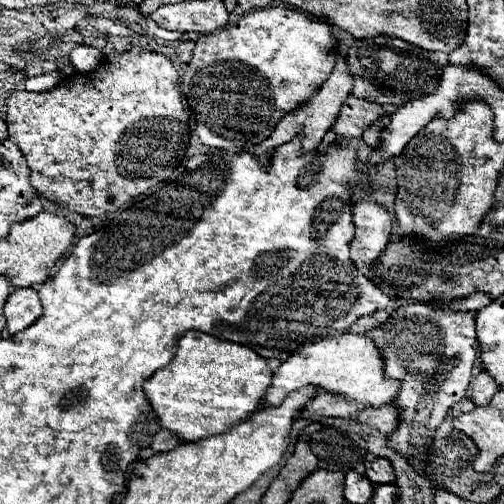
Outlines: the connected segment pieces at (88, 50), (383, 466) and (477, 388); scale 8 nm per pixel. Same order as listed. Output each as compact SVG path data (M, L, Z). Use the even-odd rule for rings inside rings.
M80 44L80 46L76 46L76 48L72 50L70 62L74 64L74 68L76 68L78 72L92 72L92 70L96 70L96 68L100 66L100 62L102 62L102 52L100 52L98 48L94 48L94 46L84 46L84 44Z
M376 458L372 462L366 462L366 476L374 484L390 484L394 482L394 468L390 460Z
M482 368L472 382L472 394L470 396L472 396L476 406L482 406L482 404L490 402L490 398L496 394L496 390L498 390L496 380Z

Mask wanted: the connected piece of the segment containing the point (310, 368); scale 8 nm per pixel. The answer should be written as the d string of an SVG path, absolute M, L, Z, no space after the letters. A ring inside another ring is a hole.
M340 332L336 336L326 336L322 340L306 344L300 352L292 354L274 374L272 386L268 388L262 404L264 406L282 404L282 400L288 392L298 390L308 384L316 384L328 392L342 394L342 396L362 402L366 406L390 404L390 402L394 402L394 396L398 396L398 392L402 388L402 382L386 376L384 358L382 358L378 344L368 336L348 334L348 332Z

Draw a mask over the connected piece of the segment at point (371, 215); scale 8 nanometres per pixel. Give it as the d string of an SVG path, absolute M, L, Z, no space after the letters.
M368 200L356 202L352 212L356 234L350 242L350 258L354 264L372 264L388 244L388 238L394 230L394 222L386 208Z

